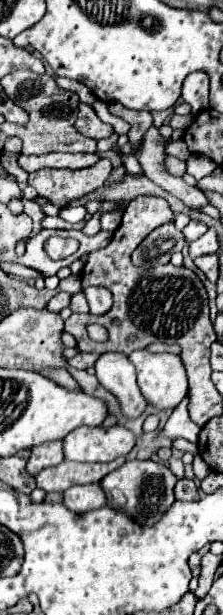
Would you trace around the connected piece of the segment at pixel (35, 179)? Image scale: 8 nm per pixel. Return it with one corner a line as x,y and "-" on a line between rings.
100,159
86,169
38,169
30,173
28,183
40,197
50,199
54,205
66,205
70,199
84,197
106,183
112,173
112,163

